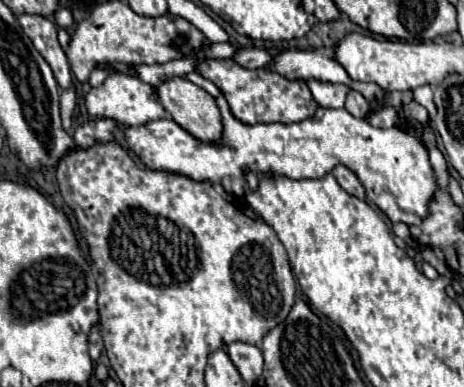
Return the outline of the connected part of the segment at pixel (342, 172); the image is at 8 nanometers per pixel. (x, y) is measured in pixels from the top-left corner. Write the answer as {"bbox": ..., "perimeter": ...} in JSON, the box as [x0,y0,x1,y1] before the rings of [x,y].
{"bbox":[331,165,365,199],"perimeter":[[[337,165],[337,167],[331,171],[331,175],[337,179],[337,183],[339,183],[349,195],[355,195],[355,197],[359,197],[359,199],[365,199],[365,189],[363,189],[361,181],[357,179],[357,175],[355,175],[351,169],[347,169],[347,167],[343,167],[343,165]]]}

